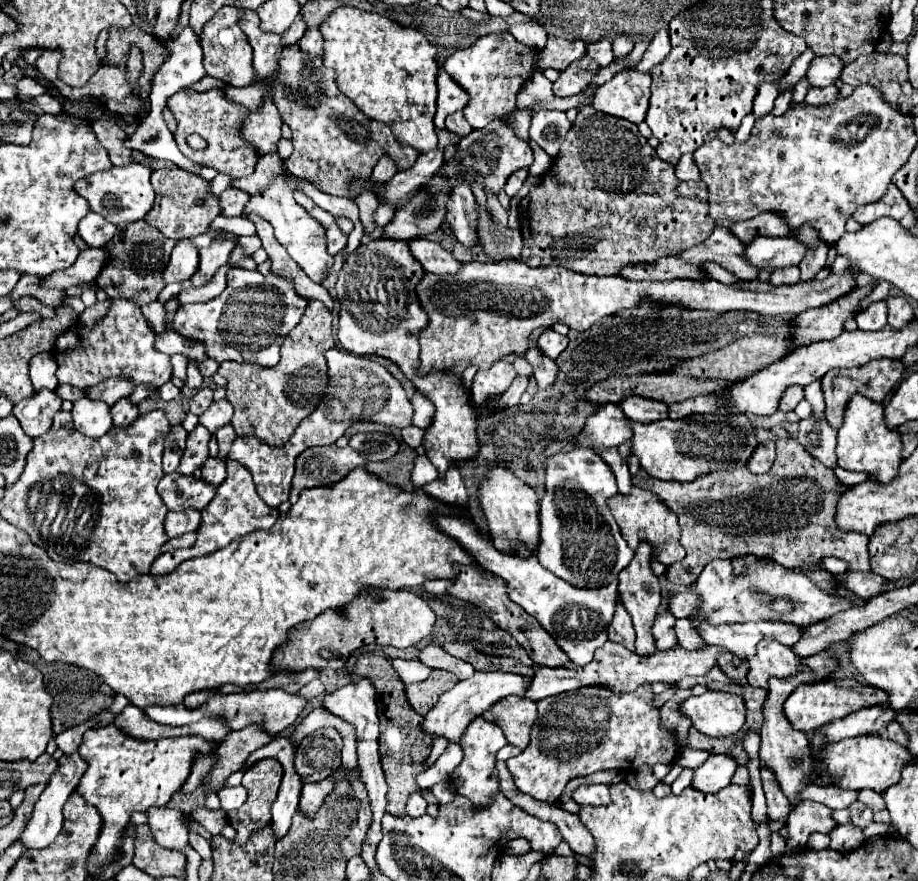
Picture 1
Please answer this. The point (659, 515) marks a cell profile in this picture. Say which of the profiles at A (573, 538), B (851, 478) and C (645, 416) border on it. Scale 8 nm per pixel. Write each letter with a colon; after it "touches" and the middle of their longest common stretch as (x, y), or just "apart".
A: touches (617, 524)
B: apart
C: apart

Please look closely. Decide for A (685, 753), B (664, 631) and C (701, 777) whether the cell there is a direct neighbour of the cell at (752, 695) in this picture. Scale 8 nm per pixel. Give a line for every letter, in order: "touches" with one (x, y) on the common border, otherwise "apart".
A: apart
B: apart
C: apart

